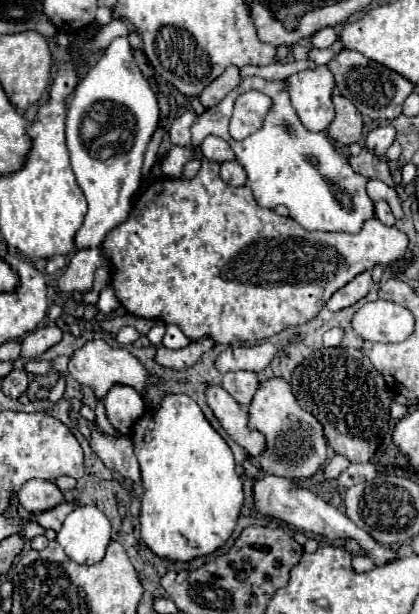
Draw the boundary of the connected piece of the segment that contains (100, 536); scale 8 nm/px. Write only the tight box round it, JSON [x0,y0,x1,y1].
[58,507,110,565]

